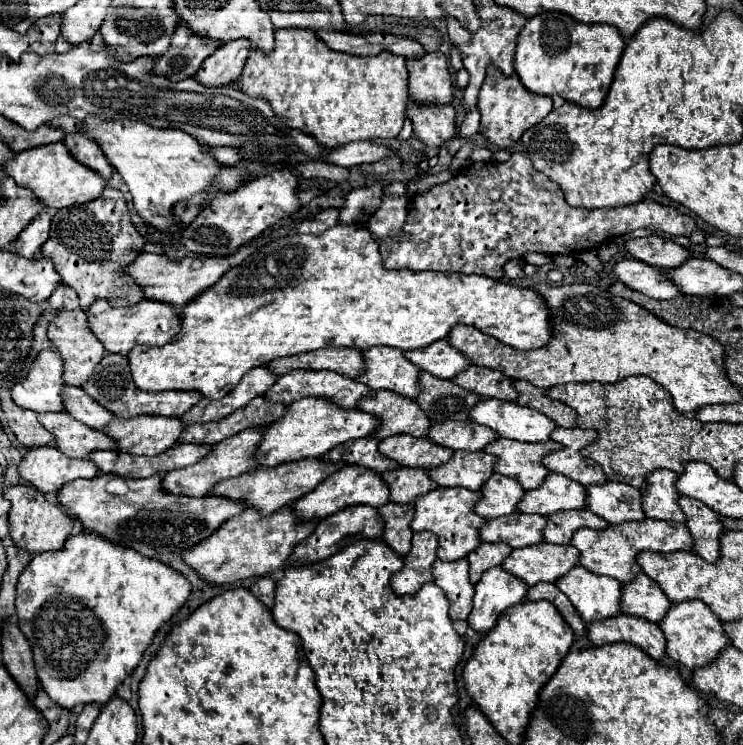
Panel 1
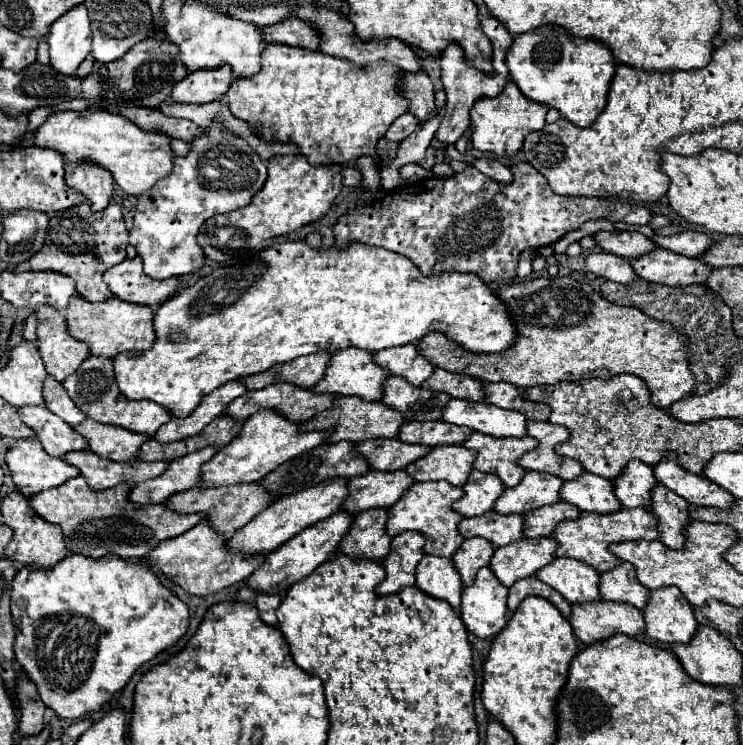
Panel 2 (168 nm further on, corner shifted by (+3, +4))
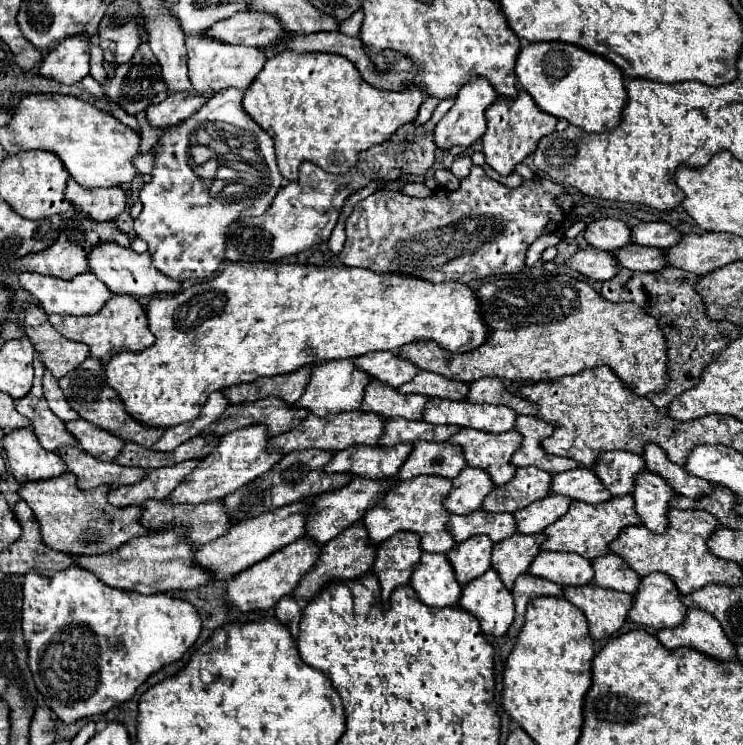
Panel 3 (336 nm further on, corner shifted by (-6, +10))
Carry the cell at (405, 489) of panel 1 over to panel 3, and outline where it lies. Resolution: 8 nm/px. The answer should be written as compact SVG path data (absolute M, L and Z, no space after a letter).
M351 479L351 483L347 483L345 487L315 497L309 503L309 515L305 519L305 535L313 537L317 545L325 545L333 537L337 537L345 527L357 523L363 517L365 509L371 509L377 503L377 499L381 497L381 491L385 491L391 485L393 481L379 483L379 481L369 481L369 479Z

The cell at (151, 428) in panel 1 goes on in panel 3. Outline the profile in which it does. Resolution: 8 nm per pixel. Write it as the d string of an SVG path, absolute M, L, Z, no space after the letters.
M83 419L67 421L65 427L79 441L79 447L85 453L101 461L113 461L121 447L125 445L125 441L121 441L119 437L113 437L103 429L95 429L93 425L87 425Z

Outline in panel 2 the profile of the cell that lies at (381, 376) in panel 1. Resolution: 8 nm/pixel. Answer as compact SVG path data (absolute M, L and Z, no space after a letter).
M350 347L336 351L330 359L326 375L316 383L318 393L358 395L362 399L380 399L384 395L384 379L390 379L388 371L376 367L372 351L360 351Z

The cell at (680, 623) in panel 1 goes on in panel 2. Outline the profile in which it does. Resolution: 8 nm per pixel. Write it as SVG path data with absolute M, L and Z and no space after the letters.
M676 587L652 591L642 613L646 619L646 635L666 645L686 645L700 629L694 617L694 607L680 595L680 589Z

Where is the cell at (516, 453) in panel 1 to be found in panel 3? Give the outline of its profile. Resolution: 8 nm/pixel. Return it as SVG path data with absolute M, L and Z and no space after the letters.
M459 429L447 439L447 443L459 445L465 453L467 465L487 471L495 485L503 485L515 475L511 455L521 445L521 435L517 431L495 435L477 429Z

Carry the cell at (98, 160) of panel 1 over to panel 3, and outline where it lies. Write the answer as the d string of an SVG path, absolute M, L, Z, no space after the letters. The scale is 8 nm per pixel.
M69 179L65 197L75 211L85 213L93 221L115 221L125 209L125 191L121 187L85 189Z

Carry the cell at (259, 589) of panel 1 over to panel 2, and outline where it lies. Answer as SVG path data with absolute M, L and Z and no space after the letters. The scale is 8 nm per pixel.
M258 593L256 597L256 609L260 613L260 617L270 623L270 625L276 625L276 609L280 605L280 595L268 595L268 593Z

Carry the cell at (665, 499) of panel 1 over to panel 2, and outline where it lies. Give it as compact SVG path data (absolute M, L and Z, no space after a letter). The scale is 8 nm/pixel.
M634 459L626 465L624 473L618 479L614 479L614 485L616 485L616 497L622 503L622 507L650 509L652 487L656 487L658 483L656 483L652 467Z

